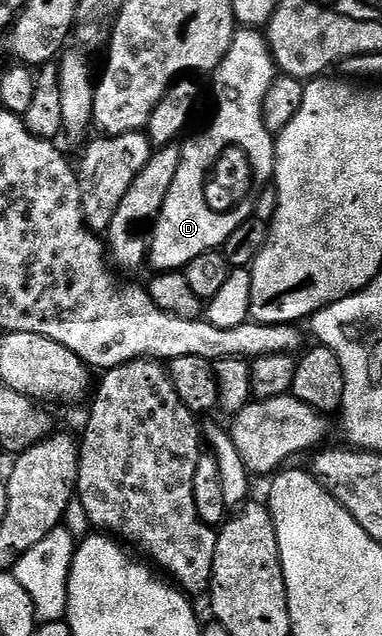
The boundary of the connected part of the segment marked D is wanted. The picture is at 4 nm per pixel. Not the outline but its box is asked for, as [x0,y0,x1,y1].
[149,27,277,271]

